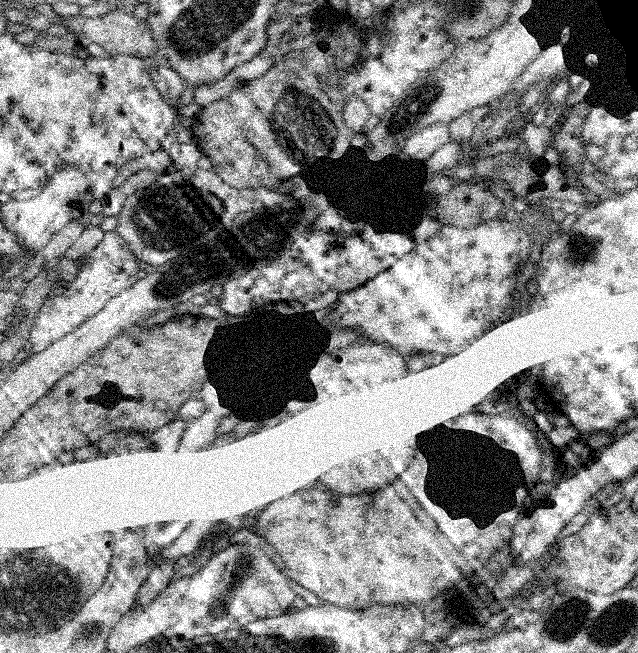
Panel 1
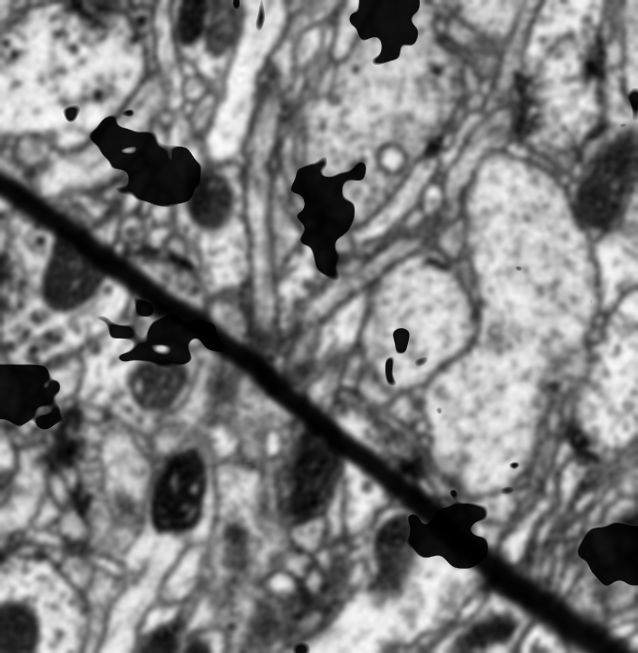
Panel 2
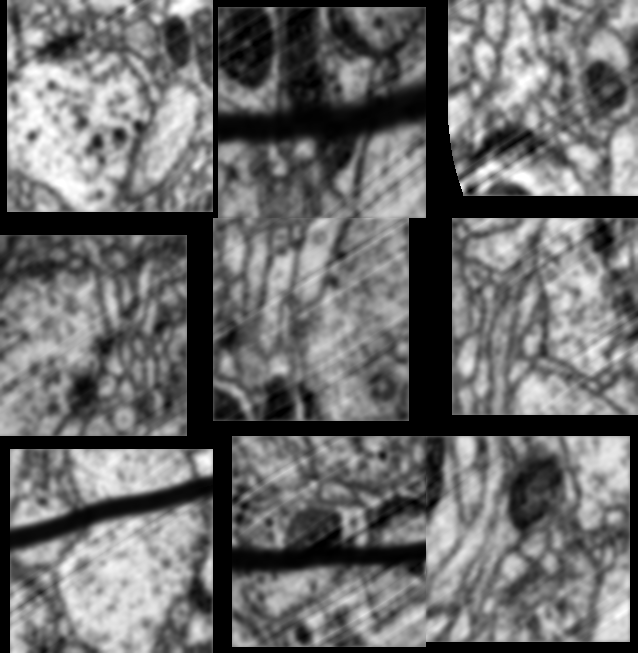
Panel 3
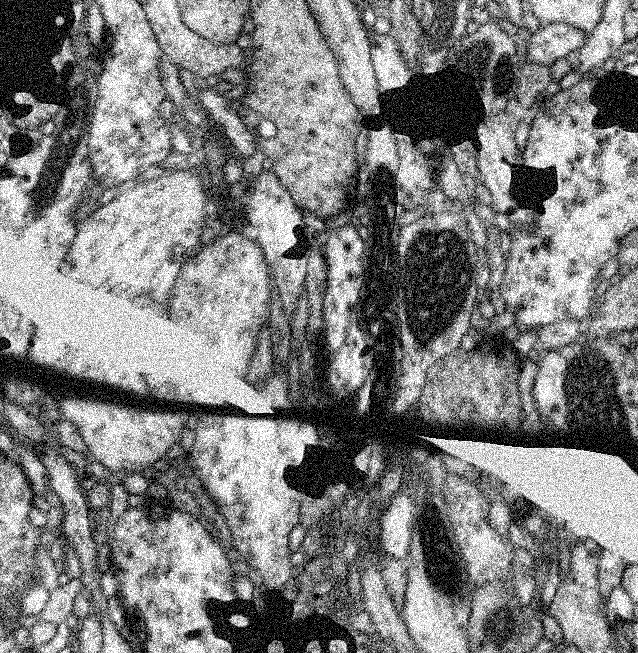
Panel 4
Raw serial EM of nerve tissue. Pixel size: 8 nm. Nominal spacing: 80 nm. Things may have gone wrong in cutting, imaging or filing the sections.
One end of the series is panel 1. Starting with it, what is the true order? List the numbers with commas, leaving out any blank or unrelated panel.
1, 4, 3, 2

